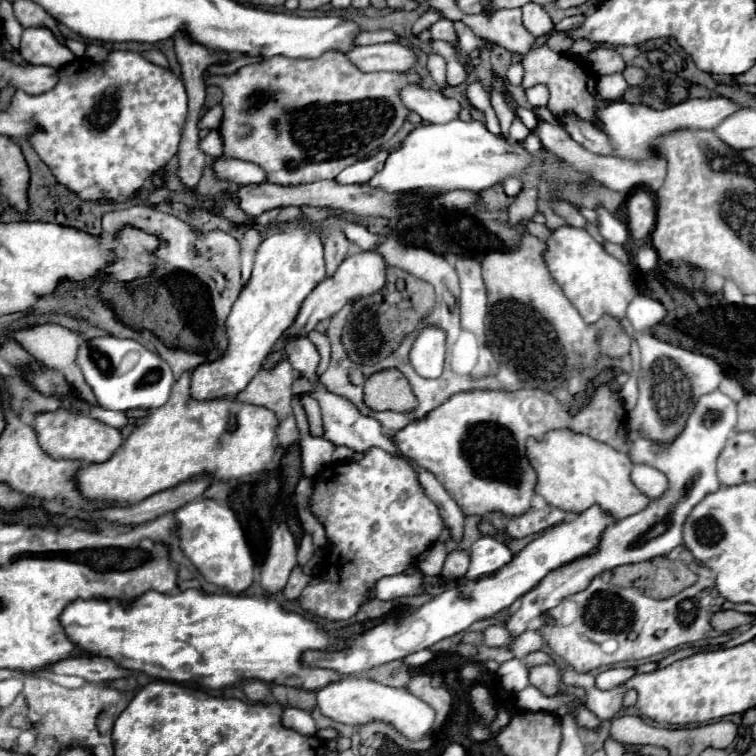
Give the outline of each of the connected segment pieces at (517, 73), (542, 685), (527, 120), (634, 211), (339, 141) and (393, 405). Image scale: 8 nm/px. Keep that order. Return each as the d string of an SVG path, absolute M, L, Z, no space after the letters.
M519 62L511 64L509 70L507 70L507 80L509 80L509 84L519 86L519 84L521 84L521 78L523 78L523 66L521 66Z
M539 664L539 666L531 666L529 668L529 682L539 688L541 692L545 692L547 696L557 694L559 688L559 674L557 668L551 664Z
M515 106L515 110L517 110L521 122L529 128L529 132L535 134L535 128L537 128L537 114L535 114L535 112L527 112L527 110L523 110L521 106Z
M635 190L627 198L627 226L633 240L643 240L655 226L655 200L647 190Z
M325 52L319 58L273 56L257 64L247 64L229 76L203 74L203 80L209 86L219 86L223 90L223 122L219 126L225 144L223 154L227 158L259 164L273 184L297 186L335 178L347 166L369 158L385 146L403 126L409 112L401 104L399 88L419 82L421 78L417 74L401 72L367 74L357 70L343 52Z
M397 368L379 370L367 378L367 406L371 410L409 412L415 404L409 380Z

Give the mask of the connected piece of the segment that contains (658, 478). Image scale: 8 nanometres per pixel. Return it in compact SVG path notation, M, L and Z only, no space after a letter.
M635 464L631 480L649 498L659 498L667 490L667 478L647 464Z

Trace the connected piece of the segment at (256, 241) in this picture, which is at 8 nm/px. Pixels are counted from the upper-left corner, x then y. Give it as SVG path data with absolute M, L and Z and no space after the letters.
M255 228L247 230L243 240L241 240L241 280L247 282L251 276L251 268L253 268L253 256L257 246L261 244L261 236Z

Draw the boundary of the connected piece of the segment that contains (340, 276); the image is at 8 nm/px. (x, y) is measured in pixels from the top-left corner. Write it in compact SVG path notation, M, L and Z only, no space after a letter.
M357 252L353 256L347 256L347 260L343 260L343 264L337 268L335 276L329 276L325 280L321 280L315 290L305 298L305 302L301 304L299 316L293 320L291 328L287 328L287 332L283 332L283 336L277 340L275 350L271 354L265 356L263 360L263 368L271 370L275 368L275 364L279 364L279 360L285 360L285 344L289 338L297 338L297 336L309 336L311 330L315 330L315 326L323 320L323 318L331 318L333 314L337 314L347 302L351 302L357 296L371 296L375 292L379 292L385 284L385 262L379 254L375 252Z

